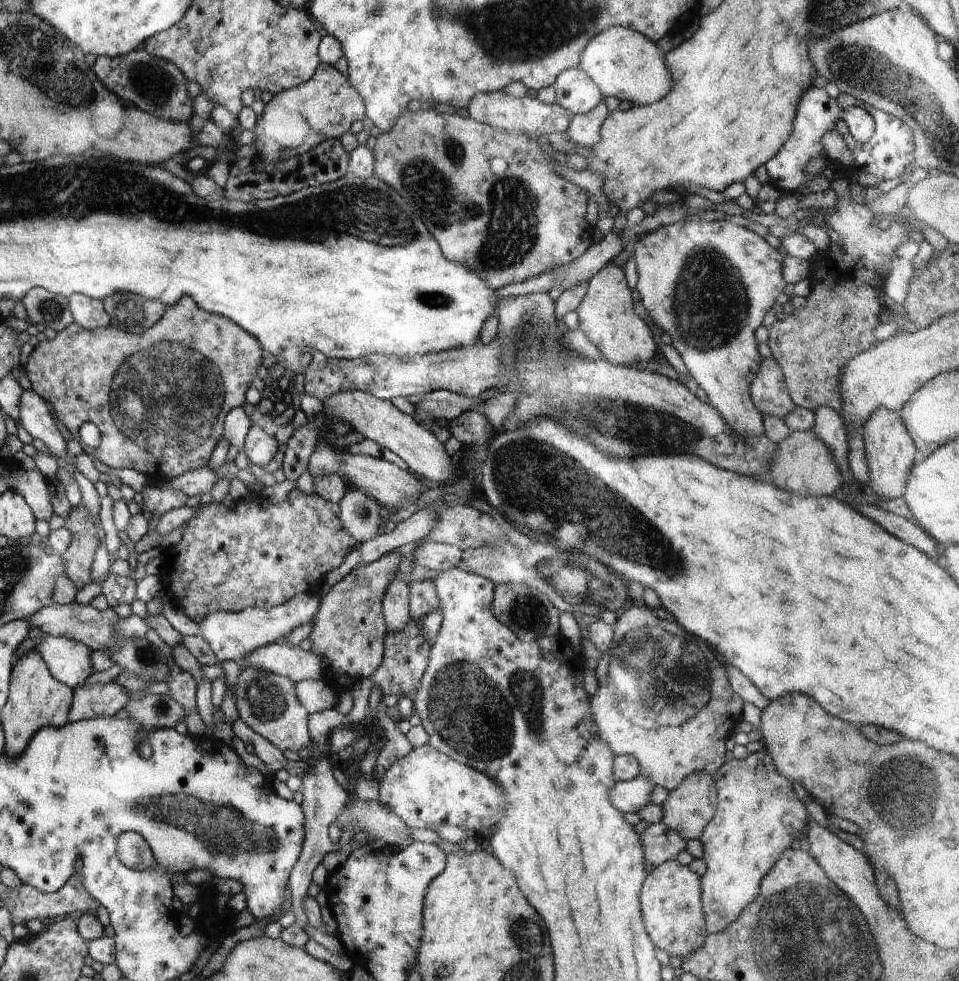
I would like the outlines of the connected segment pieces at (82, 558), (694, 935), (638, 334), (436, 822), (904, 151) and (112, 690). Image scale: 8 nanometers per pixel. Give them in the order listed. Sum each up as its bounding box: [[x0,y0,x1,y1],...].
[[60,504,103,590],[640,860,707,960],[576,264,655,369],[378,743,505,839],[835,93,915,180],[67,681,129,723]]

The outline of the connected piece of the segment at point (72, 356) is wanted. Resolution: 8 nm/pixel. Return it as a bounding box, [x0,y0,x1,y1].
[22,298,262,481]

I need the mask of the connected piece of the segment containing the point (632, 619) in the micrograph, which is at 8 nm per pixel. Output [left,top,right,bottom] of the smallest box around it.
[589,602,744,791]

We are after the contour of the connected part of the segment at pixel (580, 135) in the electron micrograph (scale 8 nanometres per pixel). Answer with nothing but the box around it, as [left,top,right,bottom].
[566,100,609,150]

